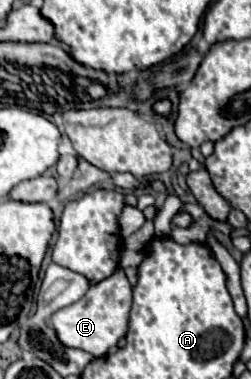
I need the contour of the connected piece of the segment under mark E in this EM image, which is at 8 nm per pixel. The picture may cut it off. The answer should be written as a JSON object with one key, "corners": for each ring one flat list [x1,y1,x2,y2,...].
{"corners":[[119,268,111,278,99,282,99,286,91,286,79,302,53,312,49,324,63,346,79,348,99,358,111,346,115,346,121,336,127,334,129,308,131,308,131,286]]}

